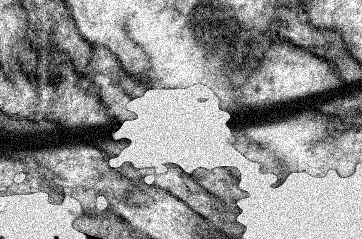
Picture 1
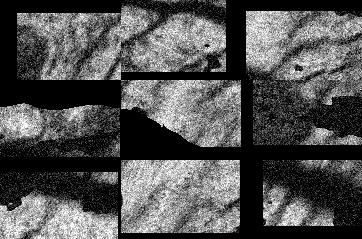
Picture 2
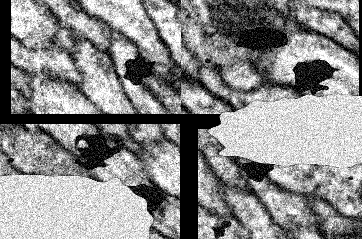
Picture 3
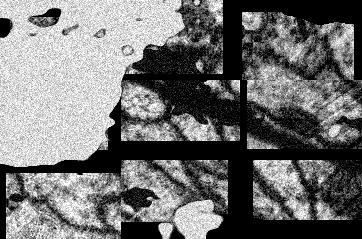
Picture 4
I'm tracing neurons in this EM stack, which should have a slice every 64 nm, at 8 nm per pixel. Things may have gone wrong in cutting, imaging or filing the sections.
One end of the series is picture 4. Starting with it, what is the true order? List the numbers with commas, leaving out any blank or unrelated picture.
4, 1, 2, 3

